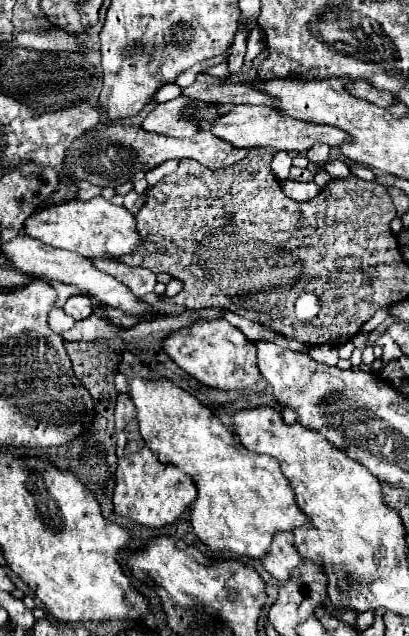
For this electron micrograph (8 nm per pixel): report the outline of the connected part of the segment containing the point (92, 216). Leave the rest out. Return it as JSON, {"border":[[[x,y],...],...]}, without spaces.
{"border":[[[95,196],[87,202],[69,200],[53,206],[37,208],[23,224],[23,232],[49,244],[53,248],[63,248],[69,252],[77,252],[85,258],[121,258],[125,252],[133,252],[133,248],[141,242],[135,230],[135,216],[123,206],[113,206],[103,196]]]}

